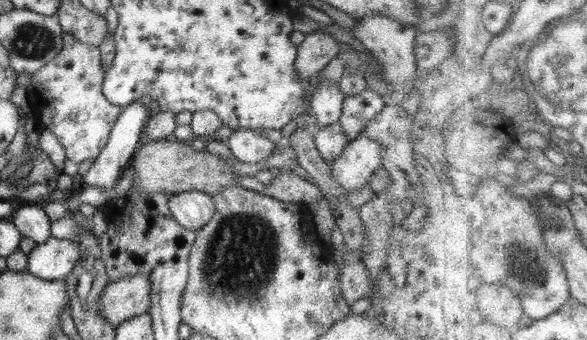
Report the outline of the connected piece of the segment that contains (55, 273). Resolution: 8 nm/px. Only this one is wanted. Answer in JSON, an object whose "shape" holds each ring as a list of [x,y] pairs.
{"shape":[[[50,238],[48,241],[34,245],[34,249],[26,256],[28,256],[26,271],[30,274],[46,281],[65,280],[70,271],[76,267],[76,263],[80,261],[80,244],[78,240]]]}

